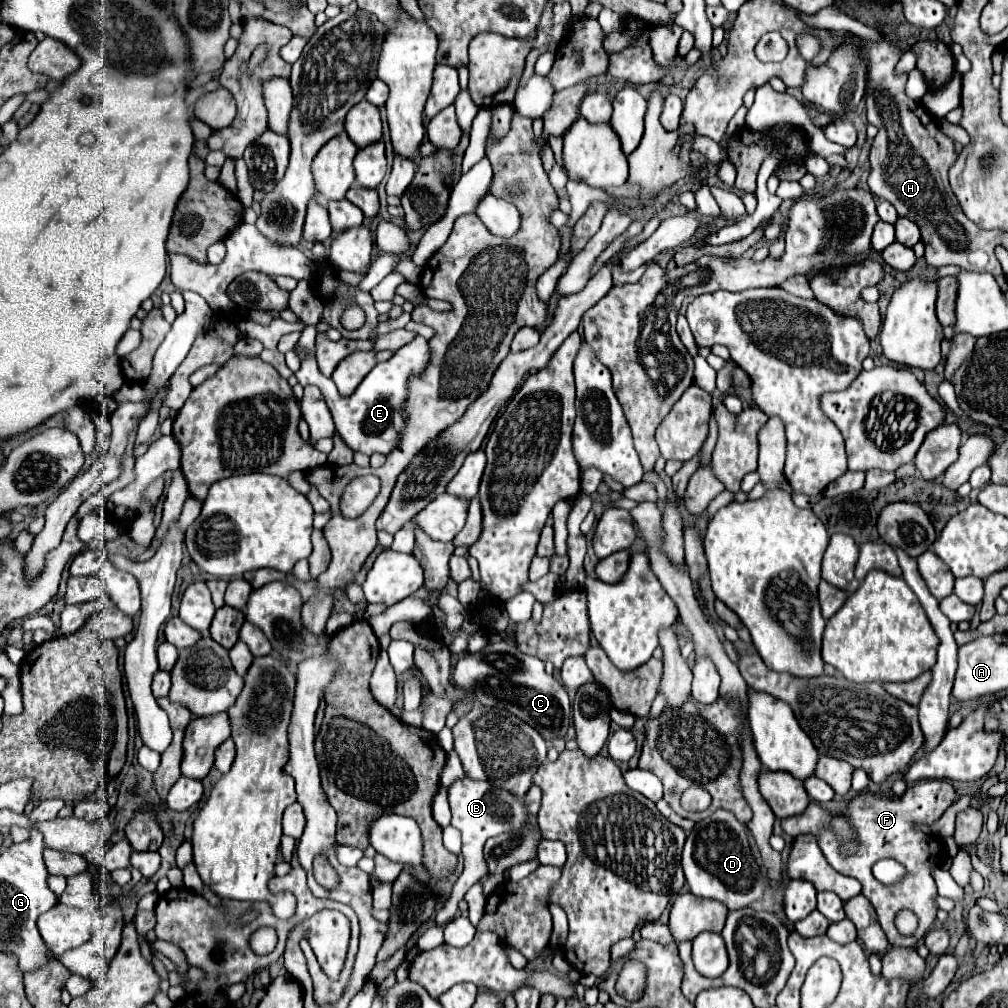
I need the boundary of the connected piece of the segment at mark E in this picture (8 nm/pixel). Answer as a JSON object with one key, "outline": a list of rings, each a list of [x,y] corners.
{"outline":[[[415,336],[409,344],[405,344],[403,348],[399,348],[391,360],[387,362],[379,362],[365,378],[363,382],[359,384],[359,388],[343,398],[333,380],[331,378],[325,378],[319,368],[317,368],[317,362],[315,358],[307,358],[301,362],[301,368],[295,372],[295,376],[299,378],[299,384],[301,386],[307,386],[307,384],[315,384],[321,394],[325,396],[325,402],[333,414],[333,420],[335,420],[335,428],[339,432],[339,436],[345,440],[345,444],[349,444],[351,450],[357,450],[357,452],[363,452],[363,454],[373,454],[373,452],[381,452],[381,454],[387,454],[397,442],[397,434],[403,426],[403,420],[405,420],[405,412],[403,412],[403,404],[405,404],[405,384],[407,384],[407,378],[411,374],[419,374],[423,372],[423,368],[427,366],[429,362],[429,346],[427,346],[427,340],[421,338],[421,336]]]}

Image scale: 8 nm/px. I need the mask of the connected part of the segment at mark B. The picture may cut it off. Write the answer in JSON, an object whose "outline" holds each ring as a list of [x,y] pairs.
{"outline":[[[465,776],[461,780],[453,782],[447,788],[447,792],[449,792],[449,804],[451,804],[451,814],[453,814],[451,826],[461,830],[461,836],[463,836],[465,870],[459,876],[459,880],[455,882],[447,902],[437,912],[437,918],[435,918],[437,924],[445,924],[455,916],[457,904],[463,900],[465,892],[485,874],[485,860],[483,860],[485,840],[491,838],[491,836],[497,836],[505,830],[519,830],[519,828],[525,828],[529,824],[529,810],[527,810],[525,802],[521,798],[515,798],[513,794],[507,794],[505,790],[489,786],[489,782],[481,782],[481,780],[473,780],[473,778]]]}

